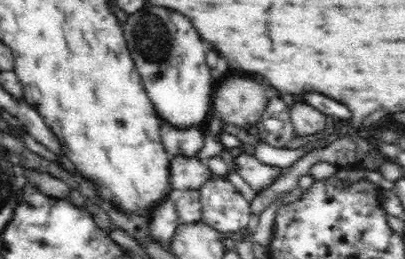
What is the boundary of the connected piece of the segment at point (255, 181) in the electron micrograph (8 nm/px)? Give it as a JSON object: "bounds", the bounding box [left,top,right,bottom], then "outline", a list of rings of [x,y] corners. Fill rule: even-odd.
{"bounds":[232,152,284,192],"outline":[[[245,152],[233,157],[232,164],[234,170],[255,192],[261,192],[284,173],[283,168],[263,164],[254,155]]]}

